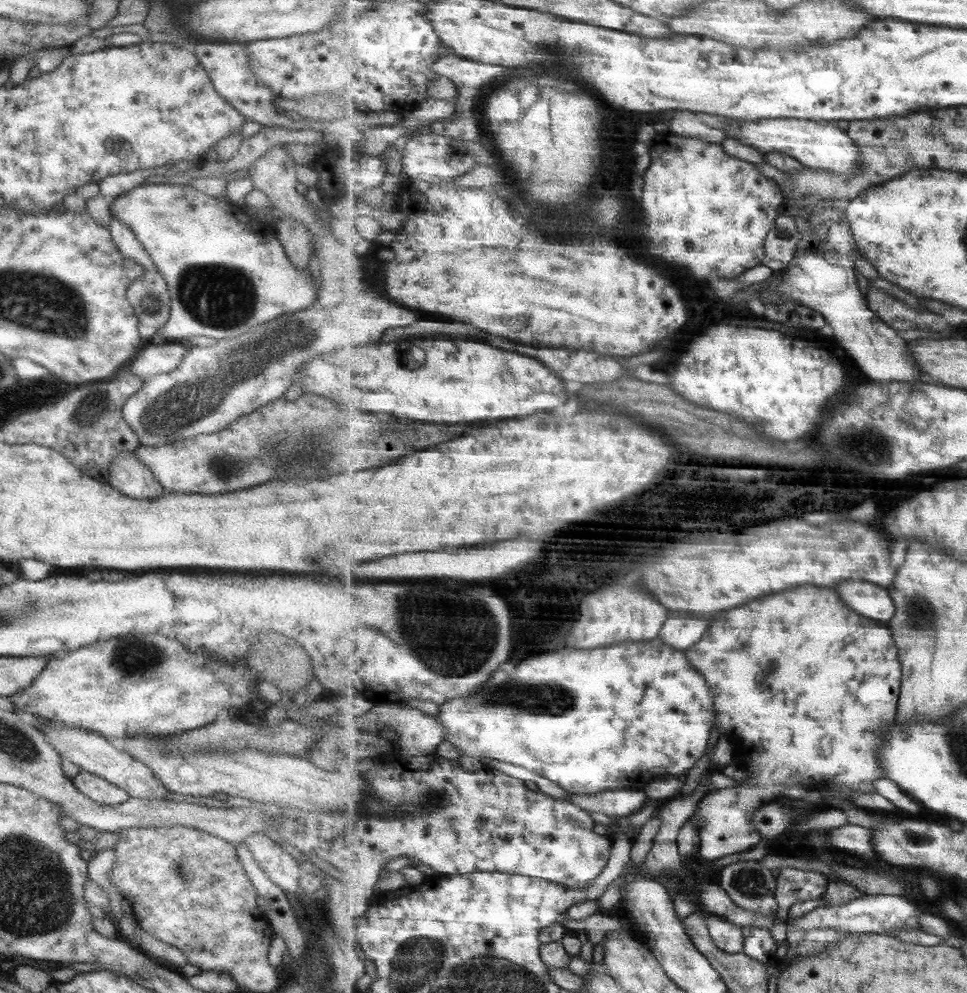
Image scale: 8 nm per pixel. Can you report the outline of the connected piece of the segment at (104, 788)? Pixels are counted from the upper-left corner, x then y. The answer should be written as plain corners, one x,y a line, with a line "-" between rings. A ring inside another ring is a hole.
81,770
73,783
82,794
85,794
88,799
94,800
98,805
114,807
131,798
125,790
86,771

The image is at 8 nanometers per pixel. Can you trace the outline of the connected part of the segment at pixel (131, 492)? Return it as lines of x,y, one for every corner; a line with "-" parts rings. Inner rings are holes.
135,451
121,452
113,460
107,482
136,500
152,500
165,493
153,471
137,459

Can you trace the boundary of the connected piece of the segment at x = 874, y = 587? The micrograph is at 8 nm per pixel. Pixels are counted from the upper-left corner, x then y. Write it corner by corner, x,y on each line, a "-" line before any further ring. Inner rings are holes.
848,579
840,582
836,590
840,597
862,616
882,622
891,622
896,616
896,603
886,587
873,582

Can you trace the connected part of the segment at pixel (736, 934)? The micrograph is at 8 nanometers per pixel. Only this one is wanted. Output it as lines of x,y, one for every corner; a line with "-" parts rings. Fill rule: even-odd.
706,914
711,935
716,944
728,954
745,952
745,932
743,927
738,927
724,916

